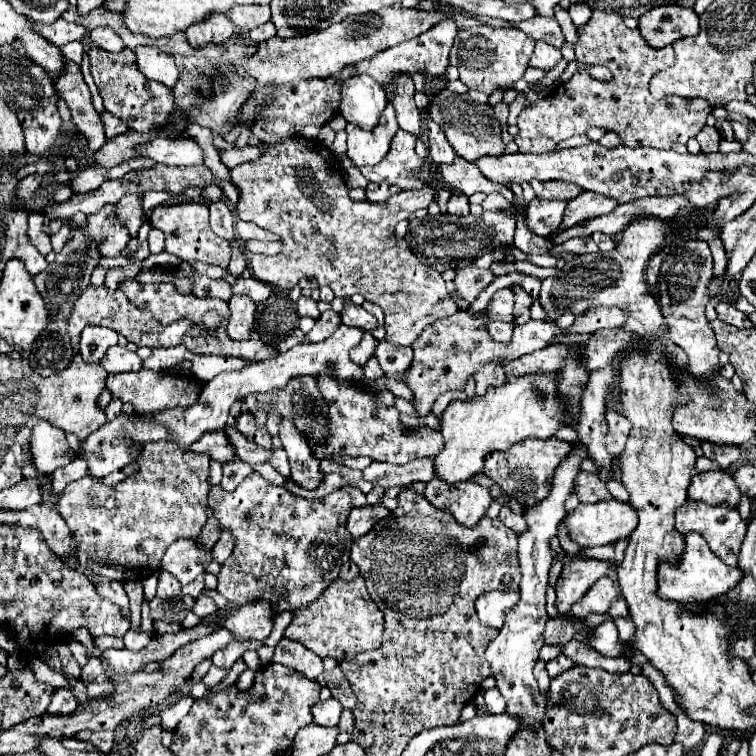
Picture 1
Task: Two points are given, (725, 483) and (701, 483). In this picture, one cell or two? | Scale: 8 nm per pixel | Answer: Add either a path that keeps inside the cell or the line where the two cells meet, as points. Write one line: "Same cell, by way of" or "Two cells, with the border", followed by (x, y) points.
Same cell, by way of (719, 475)

